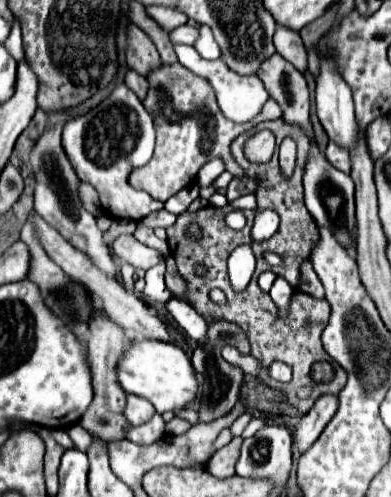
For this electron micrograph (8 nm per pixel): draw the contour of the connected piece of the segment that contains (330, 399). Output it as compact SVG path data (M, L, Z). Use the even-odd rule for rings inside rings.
M329 394L329 396L321 396L313 408L301 418L301 422L295 426L295 442L299 452L305 452L323 432L323 428L327 426L327 422L335 416L339 406L339 398L337 394Z

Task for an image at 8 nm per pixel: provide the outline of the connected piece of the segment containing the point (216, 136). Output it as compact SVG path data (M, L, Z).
M163 64L159 70L149 74L149 94L145 98L145 108L153 116L155 122L155 132L157 132L157 142L155 142L155 152L153 158L141 166L135 168L129 176L129 182L139 188L149 192L153 198L165 202L173 194L177 194L183 186L193 182L197 178L197 172L201 166L217 156L221 156L227 164L227 170L233 176L243 176L243 168L235 162L231 156L231 142L257 126L259 122L265 120L275 120L281 118L281 108L275 100L267 100L263 106L261 114L251 120L249 124L235 124L223 116L223 112L217 106L217 98L213 88L199 76L195 76L191 70L187 70L183 64Z

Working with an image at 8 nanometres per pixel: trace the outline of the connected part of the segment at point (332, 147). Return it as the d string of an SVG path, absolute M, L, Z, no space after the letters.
M329 142L327 150L325 150L325 156L327 156L327 160L329 160L337 170L341 170L341 172L345 172L345 174L351 172L351 160L349 160L349 154L347 154L343 148L339 148L337 144Z

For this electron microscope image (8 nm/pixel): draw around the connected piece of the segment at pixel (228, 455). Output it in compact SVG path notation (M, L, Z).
M235 436L227 446L217 450L215 456L207 464L207 472L213 474L215 478L229 478L229 476L233 476L241 444L243 444L243 438Z

